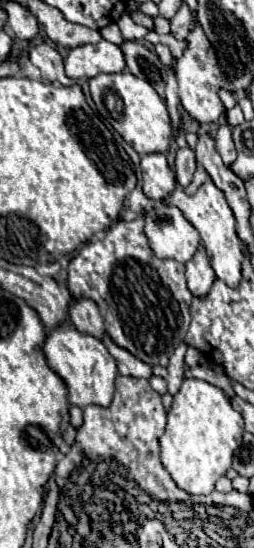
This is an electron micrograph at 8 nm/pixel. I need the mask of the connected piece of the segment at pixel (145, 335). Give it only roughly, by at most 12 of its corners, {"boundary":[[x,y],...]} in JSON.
{"boundary":[[144,215],[68,265],[106,333],[166,367],[190,325],[184,265],[158,259]]}

